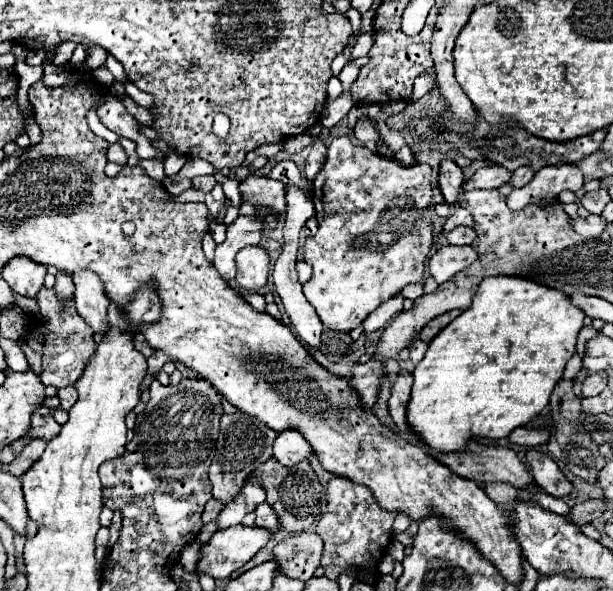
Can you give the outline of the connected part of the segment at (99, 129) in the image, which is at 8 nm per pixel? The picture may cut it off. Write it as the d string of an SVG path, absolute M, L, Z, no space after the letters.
M94 107L87 114L87 122L92 132L97 136L105 139L110 144L118 142L119 137L101 123Z

